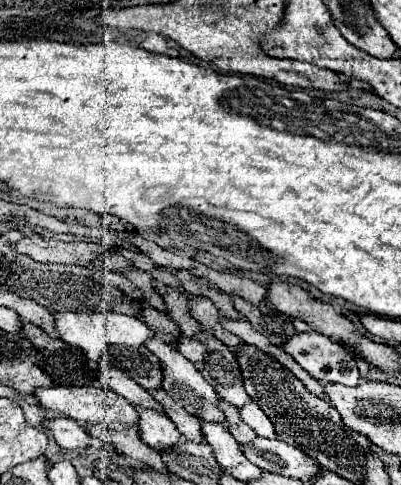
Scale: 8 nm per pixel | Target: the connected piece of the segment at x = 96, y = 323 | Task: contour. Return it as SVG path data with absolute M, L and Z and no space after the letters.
M54 312L54 322L58 338L80 348L86 358L94 362L108 362L134 378L134 382L142 388L160 388L162 370L158 358L144 346L144 340L150 338L152 332L136 316L122 316L116 312Z

